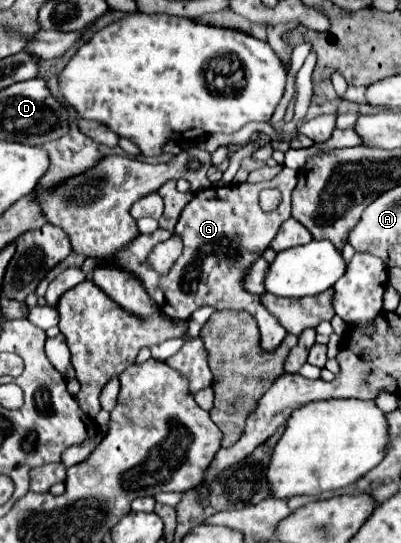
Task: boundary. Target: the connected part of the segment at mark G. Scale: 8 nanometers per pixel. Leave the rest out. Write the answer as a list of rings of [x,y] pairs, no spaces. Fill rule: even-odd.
[[[284,167],[272,181],[264,181],[256,185],[244,182],[220,189],[208,187],[196,191],[192,201],[180,213],[182,217],[180,239],[184,243],[182,255],[176,259],[176,263],[166,275],[156,273],[148,263],[148,253],[154,249],[152,237],[158,237],[158,243],[172,237],[172,233],[164,233],[160,229],[152,235],[140,235],[138,239],[134,239],[124,251],[116,253],[116,259],[124,267],[128,267],[128,271],[136,273],[138,279],[142,279],[144,287],[148,289],[154,303],[164,315],[186,321],[198,307],[204,305],[238,307],[256,317],[262,333],[262,345],[266,347],[266,351],[272,351],[286,337],[286,329],[262,305],[258,295],[244,291],[242,281],[244,275],[250,271],[252,263],[262,257],[262,253],[266,251],[266,247],[270,247],[282,223],[290,217],[290,193],[294,187],[296,187],[296,171]],[[266,187],[276,187],[282,191],[280,207],[270,213],[264,213],[258,203],[258,195]],[[218,253],[226,253],[226,255],[218,255]]]

